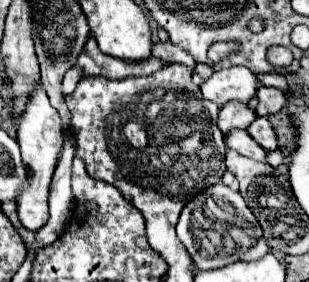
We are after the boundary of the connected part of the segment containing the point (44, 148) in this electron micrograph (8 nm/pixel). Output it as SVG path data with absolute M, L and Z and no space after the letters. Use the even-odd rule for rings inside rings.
M41 83L35 85L35 89L31 91L31 95L27 99L25 111L17 119L17 143L21 147L21 155L23 155L25 167L29 171L29 185L17 197L17 213L19 213L19 221L23 223L23 227L37 231L49 219L47 193L49 193L53 169L57 167L57 161L59 161L59 155L63 149L61 119L59 119L59 113L49 105L49 97Z

